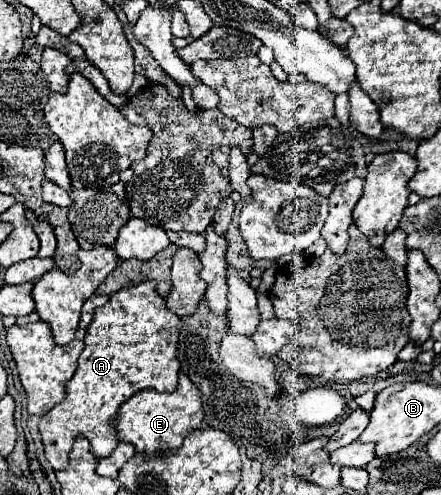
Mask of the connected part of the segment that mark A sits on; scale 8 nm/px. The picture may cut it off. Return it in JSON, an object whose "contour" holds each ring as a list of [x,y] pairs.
{"contour":[[[153,280],[115,292],[105,306],[95,310],[95,318],[83,340],[85,348],[79,356],[77,372],[67,382],[67,396],[39,422],[45,456],[55,470],[65,468],[77,436],[85,436],[91,442],[91,452],[97,458],[109,456],[119,444],[113,420],[129,396],[145,388],[157,392],[173,392],[177,388],[179,330],[179,316],[167,310],[165,300],[155,292]]]}

